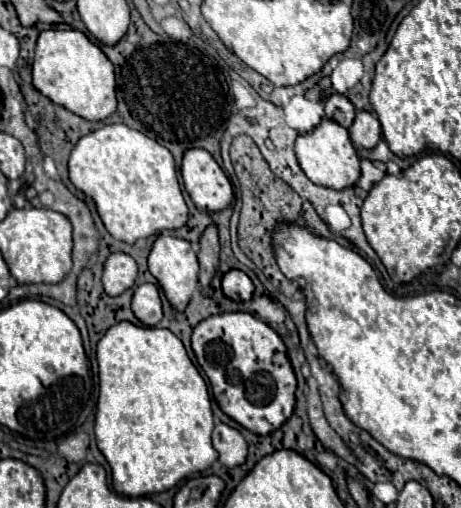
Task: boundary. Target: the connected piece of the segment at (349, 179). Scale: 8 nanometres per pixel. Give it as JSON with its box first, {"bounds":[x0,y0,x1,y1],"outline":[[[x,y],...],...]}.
{"bounds":[294,116,360,190],"outline":[[[326,116],[312,132],[300,134],[296,138],[294,150],[296,150],[296,158],[298,158],[300,168],[314,184],[334,188],[334,190],[344,190],[348,186],[354,186],[360,178],[360,158],[350,142],[348,130]]]}

